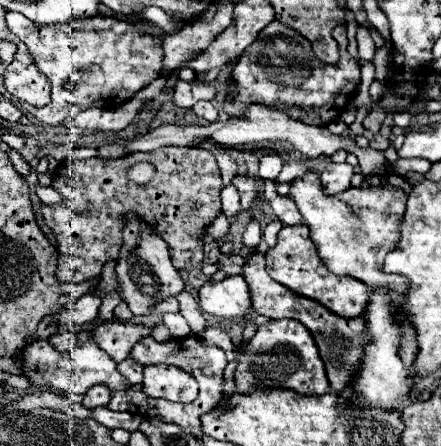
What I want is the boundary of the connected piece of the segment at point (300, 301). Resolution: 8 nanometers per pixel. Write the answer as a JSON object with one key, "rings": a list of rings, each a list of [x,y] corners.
{"rings":[[[252,250],[250,256],[244,262],[244,278],[252,288],[252,302],[258,314],[268,316],[272,320],[276,318],[294,318],[302,322],[314,336],[320,356],[326,364],[326,374],[330,380],[330,386],[340,392],[346,388],[348,380],[356,372],[356,366],[360,364],[360,346],[364,344],[364,318],[352,318],[344,320],[342,316],[336,316],[334,312],[328,312],[322,304],[316,304],[316,300],[304,300],[304,296],[296,296],[296,292],[288,292],[282,284],[276,284],[266,270],[264,270],[264,254],[258,250]]]}

